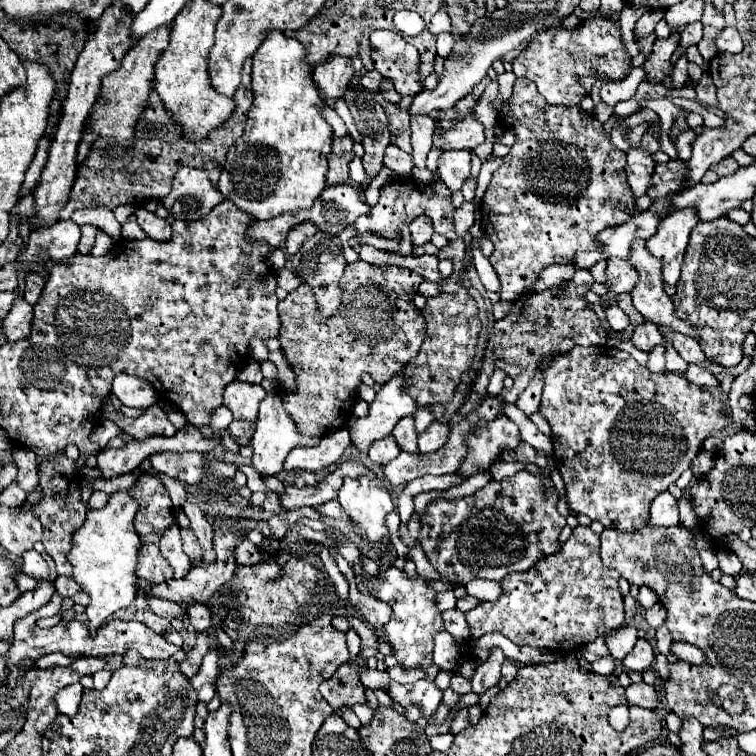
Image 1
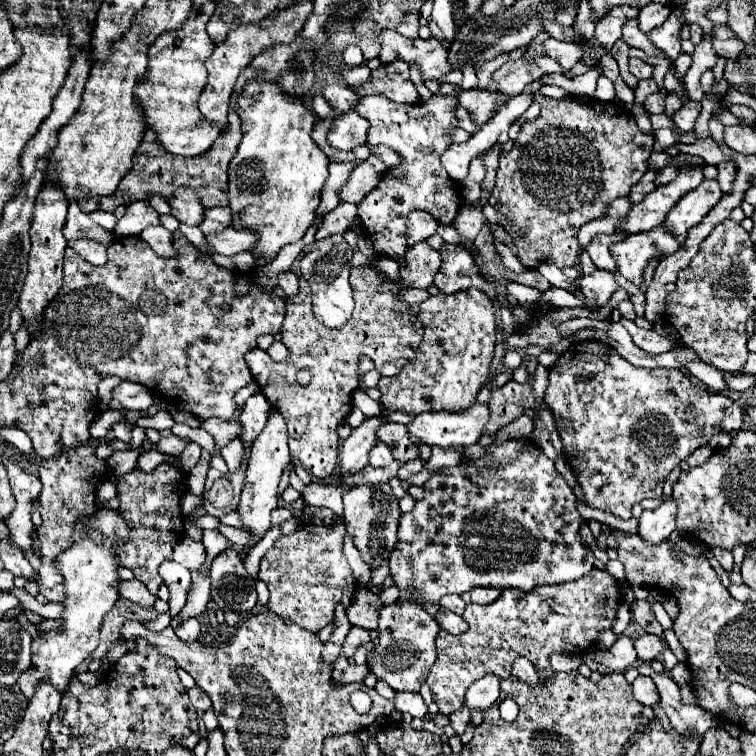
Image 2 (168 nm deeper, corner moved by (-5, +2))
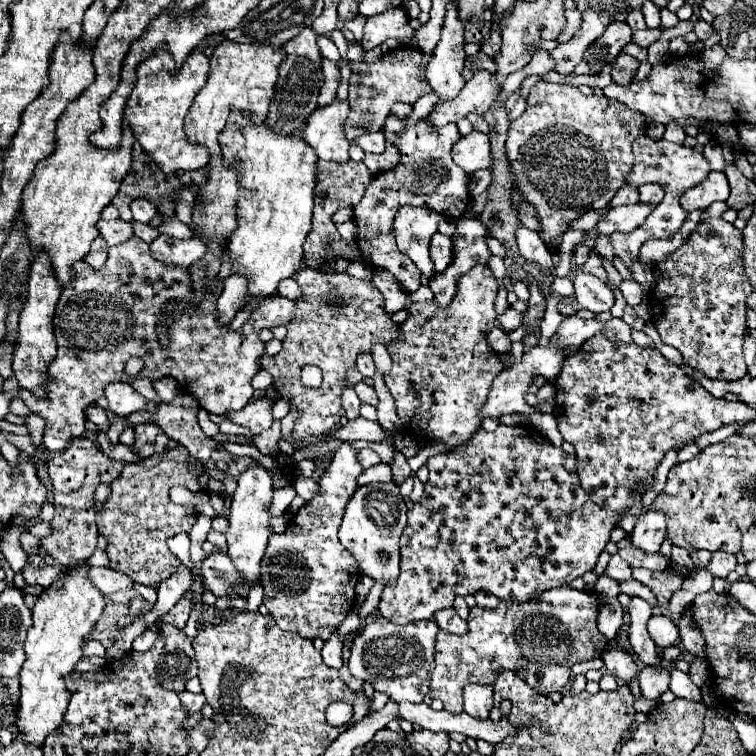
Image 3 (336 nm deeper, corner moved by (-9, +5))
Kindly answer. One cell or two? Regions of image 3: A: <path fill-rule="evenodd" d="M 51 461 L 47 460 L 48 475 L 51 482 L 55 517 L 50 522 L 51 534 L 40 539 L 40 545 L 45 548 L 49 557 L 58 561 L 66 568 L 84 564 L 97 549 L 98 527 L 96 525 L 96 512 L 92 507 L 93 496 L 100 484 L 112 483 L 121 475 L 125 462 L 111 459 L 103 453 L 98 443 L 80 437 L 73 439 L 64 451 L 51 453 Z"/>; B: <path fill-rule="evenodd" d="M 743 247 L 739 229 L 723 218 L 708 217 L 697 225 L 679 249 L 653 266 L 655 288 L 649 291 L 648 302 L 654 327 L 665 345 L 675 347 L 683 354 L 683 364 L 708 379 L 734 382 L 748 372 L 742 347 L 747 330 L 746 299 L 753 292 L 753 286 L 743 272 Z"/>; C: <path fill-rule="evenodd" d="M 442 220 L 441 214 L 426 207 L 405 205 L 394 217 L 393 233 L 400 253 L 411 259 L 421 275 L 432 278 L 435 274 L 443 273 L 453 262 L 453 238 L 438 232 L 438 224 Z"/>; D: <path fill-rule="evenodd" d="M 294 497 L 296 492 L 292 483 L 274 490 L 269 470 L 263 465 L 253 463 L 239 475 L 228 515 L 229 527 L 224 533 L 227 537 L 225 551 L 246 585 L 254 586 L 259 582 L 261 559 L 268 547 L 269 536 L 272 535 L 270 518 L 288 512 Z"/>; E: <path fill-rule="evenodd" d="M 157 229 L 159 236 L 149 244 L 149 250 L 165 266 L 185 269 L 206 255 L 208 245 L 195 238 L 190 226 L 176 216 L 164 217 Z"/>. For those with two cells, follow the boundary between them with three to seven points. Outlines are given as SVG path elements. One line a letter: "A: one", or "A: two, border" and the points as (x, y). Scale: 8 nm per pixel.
A: one
B: one
C: two, border (437, 232), (430, 238), (428, 246), (430, 259), (436, 273)
D: two, border (274, 490), (266, 507), (267, 514), (270, 517)
E: two, border (159, 234), (166, 234), (173, 238), (181, 239), (193, 237)

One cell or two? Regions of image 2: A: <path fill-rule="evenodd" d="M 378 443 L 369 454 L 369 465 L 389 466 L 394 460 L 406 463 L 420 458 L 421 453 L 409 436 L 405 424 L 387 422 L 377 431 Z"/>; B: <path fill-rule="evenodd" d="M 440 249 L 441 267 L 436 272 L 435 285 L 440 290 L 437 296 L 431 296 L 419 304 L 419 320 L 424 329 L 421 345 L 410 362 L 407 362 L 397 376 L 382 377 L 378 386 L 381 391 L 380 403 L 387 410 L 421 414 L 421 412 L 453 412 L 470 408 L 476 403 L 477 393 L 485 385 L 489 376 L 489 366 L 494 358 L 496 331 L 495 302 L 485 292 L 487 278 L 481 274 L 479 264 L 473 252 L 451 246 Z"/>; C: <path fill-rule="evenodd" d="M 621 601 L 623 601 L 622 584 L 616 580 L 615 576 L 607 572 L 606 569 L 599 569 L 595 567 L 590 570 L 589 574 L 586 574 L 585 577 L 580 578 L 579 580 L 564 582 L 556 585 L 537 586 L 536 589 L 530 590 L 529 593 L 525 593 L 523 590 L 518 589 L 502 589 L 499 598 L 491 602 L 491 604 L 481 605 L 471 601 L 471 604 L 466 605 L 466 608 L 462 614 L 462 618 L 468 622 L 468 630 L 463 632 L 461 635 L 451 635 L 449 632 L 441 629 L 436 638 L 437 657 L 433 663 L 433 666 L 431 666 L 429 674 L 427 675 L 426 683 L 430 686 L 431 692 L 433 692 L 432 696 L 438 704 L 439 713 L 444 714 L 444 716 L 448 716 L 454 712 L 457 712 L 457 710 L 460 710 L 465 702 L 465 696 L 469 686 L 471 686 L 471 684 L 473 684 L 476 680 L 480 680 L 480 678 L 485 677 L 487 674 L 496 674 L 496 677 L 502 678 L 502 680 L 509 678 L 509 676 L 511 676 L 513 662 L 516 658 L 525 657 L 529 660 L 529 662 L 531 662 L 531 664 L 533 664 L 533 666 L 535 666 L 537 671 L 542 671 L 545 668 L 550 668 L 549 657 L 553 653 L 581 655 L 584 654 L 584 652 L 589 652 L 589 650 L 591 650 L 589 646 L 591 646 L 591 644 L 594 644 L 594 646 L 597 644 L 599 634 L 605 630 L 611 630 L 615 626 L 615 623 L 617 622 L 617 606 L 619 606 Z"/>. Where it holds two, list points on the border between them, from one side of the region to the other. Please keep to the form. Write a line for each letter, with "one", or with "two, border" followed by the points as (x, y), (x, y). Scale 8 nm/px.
A: two, border (378, 442), (384, 442), (392, 450), (394, 459)
B: two, border (484, 291), (474, 286), (454, 293), (441, 293)
C: one

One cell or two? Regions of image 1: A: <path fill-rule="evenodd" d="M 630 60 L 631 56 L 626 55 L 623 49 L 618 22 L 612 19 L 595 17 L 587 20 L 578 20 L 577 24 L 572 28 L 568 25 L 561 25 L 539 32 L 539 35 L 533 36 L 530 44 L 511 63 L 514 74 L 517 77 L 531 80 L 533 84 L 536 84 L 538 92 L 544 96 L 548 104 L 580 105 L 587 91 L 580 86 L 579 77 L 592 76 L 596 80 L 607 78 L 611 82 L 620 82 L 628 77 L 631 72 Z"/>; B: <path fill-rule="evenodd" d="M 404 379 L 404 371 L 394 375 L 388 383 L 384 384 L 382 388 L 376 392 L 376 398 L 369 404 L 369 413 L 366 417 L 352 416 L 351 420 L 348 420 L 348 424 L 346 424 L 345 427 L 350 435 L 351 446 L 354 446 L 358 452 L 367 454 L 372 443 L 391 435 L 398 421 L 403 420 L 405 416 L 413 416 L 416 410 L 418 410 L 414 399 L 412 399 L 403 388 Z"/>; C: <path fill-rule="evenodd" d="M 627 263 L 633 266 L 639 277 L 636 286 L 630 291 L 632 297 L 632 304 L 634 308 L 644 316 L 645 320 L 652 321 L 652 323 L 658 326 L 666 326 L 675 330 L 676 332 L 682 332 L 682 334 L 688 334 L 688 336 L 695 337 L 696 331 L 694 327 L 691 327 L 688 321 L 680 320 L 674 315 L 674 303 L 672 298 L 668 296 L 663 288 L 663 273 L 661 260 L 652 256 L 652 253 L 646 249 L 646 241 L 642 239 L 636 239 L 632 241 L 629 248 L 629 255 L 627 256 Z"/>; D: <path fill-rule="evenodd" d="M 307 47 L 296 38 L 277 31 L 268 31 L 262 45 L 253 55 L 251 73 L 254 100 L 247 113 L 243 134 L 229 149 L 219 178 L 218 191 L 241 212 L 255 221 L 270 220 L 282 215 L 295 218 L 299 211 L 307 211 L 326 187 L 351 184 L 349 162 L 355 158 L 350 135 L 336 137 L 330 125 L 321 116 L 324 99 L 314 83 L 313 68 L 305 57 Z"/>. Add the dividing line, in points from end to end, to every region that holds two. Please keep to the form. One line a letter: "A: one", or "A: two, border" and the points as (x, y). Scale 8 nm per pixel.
A: one
B: one
C: one
D: two, border (333, 135), (331, 137), (330, 151), (326, 157), (327, 186)

